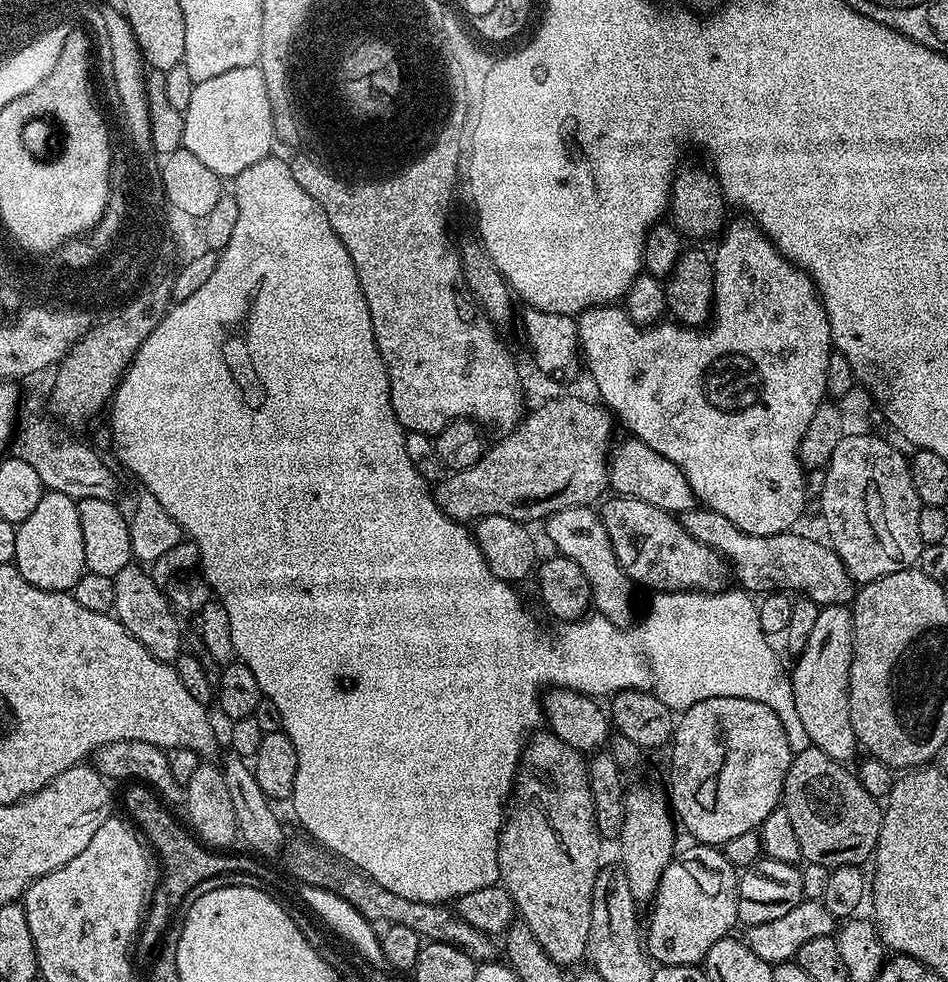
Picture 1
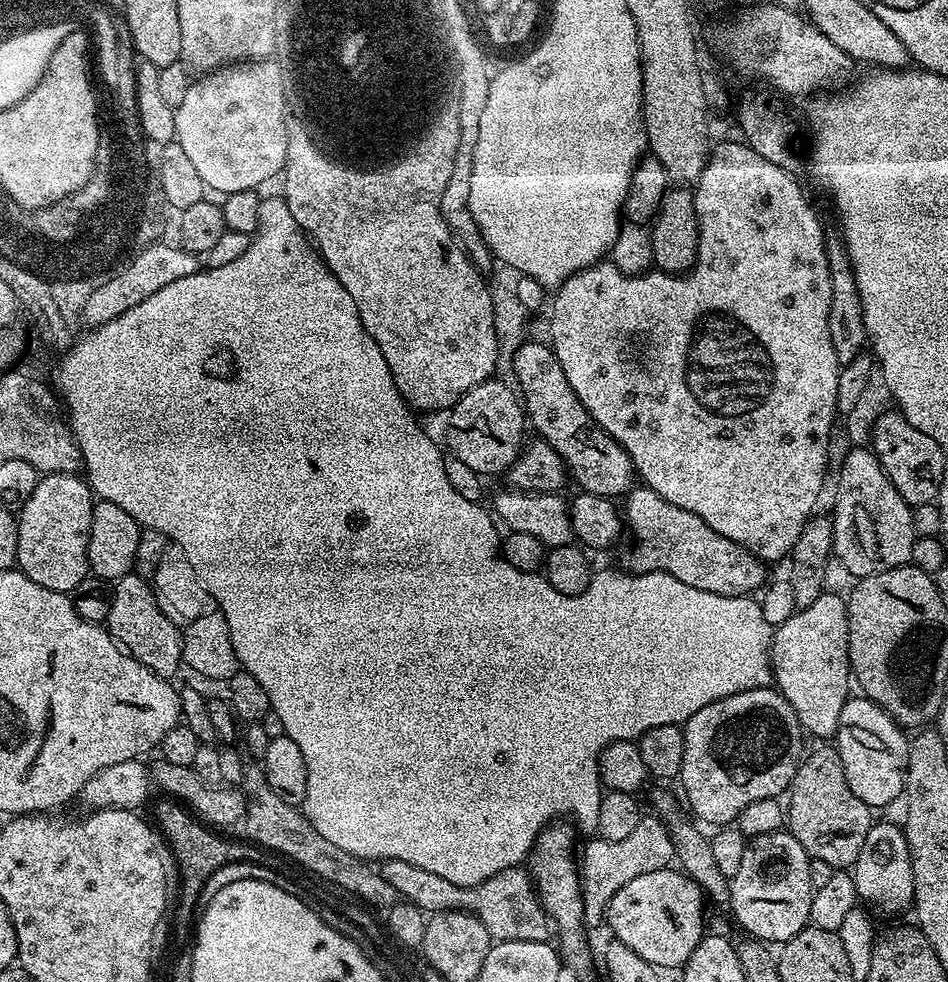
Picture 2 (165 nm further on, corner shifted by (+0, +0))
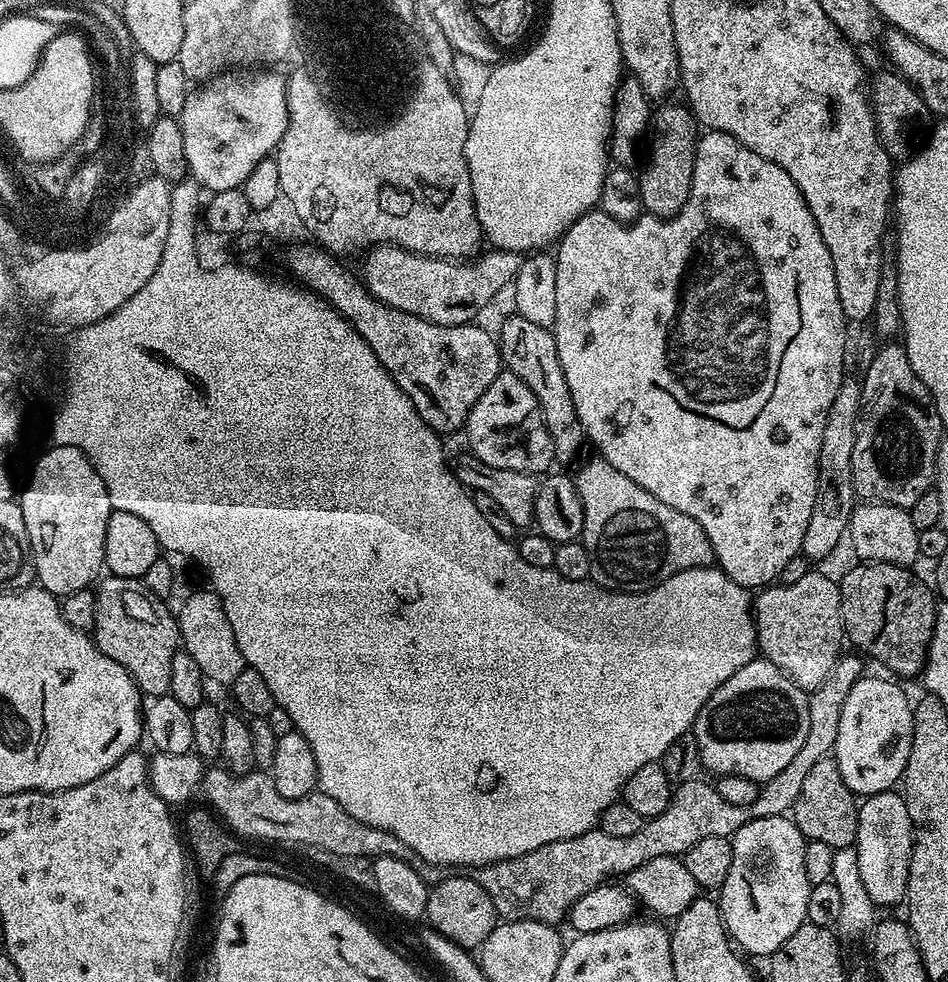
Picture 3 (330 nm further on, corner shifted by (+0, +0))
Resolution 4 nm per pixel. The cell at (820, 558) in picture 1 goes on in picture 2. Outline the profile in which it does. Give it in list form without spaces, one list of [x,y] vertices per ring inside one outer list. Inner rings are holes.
[[[647,486],[633,487],[624,502],[622,516],[627,531],[632,531],[632,545],[623,564],[627,571],[633,574],[665,572],[678,578],[678,582],[686,582],[686,586],[694,586],[694,590],[723,596],[746,596],[765,583],[765,561],[759,560],[738,542],[730,542],[730,538],[722,538],[722,534],[710,530],[698,514],[690,514],[690,510],[682,510],[682,506],[666,502],[666,498]]]

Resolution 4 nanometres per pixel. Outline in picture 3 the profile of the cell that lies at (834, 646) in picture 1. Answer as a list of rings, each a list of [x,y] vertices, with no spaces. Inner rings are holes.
[[[809,570],[798,582],[777,583],[757,591],[754,596],[754,623],[756,646],[763,659],[774,662],[796,685],[805,690],[817,688],[830,674],[830,670],[842,655],[840,647],[846,644],[846,633],[840,613],[840,586],[835,579],[816,570]]]

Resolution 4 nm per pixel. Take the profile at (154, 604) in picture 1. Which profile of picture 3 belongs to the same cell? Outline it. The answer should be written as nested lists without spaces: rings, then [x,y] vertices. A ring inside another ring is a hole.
[[[108,574],[99,581],[95,594],[96,649],[126,669],[145,697],[169,695],[170,666],[182,644],[173,609],[168,609],[165,601],[152,593],[143,579]]]

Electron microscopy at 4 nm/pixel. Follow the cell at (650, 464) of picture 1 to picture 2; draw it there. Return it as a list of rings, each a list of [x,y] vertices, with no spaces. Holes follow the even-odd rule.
[[[531,338],[525,339],[512,360],[511,371],[520,382],[518,392],[527,423],[531,427],[533,424],[535,435],[560,455],[571,483],[573,480],[580,492],[609,498],[623,497],[634,484],[632,460],[624,447],[613,436],[606,434],[606,430],[594,422],[586,406],[582,406],[578,394],[574,394],[570,382],[566,382],[562,362],[558,362],[551,347]]]

